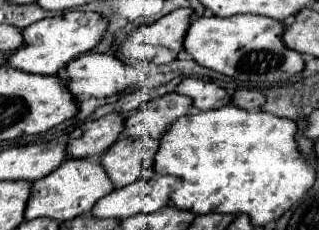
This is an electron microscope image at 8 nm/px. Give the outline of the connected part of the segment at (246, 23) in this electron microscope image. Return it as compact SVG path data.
M201 16L197 18L187 36L185 50L205 68L211 68L219 74L241 82L261 82L261 86L279 84L291 80L297 72L303 70L303 54L285 46L283 22L261 16Z

